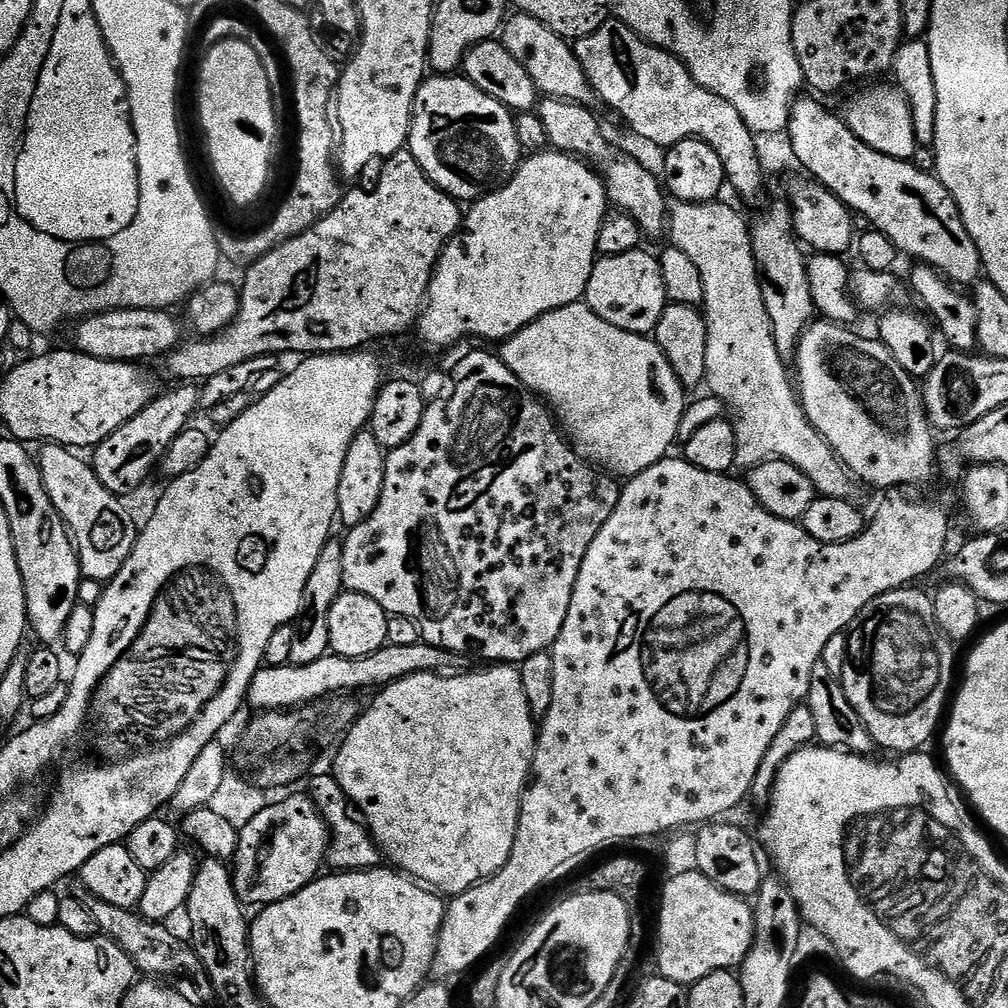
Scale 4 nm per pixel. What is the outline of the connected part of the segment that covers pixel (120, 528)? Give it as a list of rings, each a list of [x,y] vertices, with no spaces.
[[[45,443],[38,452],[38,463],[42,482],[46,486],[46,494],[50,494],[50,502],[58,510],[58,514],[68,525],[72,543],[76,545],[76,553],[80,559],[80,574],[85,581],[101,580],[107,582],[114,579],[118,570],[130,558],[136,545],[138,524],[132,521],[123,499],[115,496],[102,482],[98,482],[98,474],[83,455],[61,444]]]

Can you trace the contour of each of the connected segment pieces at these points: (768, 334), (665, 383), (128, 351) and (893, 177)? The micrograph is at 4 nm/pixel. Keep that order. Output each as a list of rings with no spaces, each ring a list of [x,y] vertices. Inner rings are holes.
[[[721,202],[673,203],[666,212],[666,232],[669,237],[672,235],[671,247],[687,254],[690,262],[694,262],[694,266],[698,266],[700,271],[704,291],[702,311],[708,327],[704,384],[711,395],[723,402],[729,413],[733,412],[731,415],[736,426],[736,468],[751,470],[767,460],[785,460],[798,466],[798,470],[802,470],[802,474],[810,478],[819,495],[852,500],[853,477],[844,463],[836,457],[835,450],[821,438],[818,430],[808,420],[794,387],[789,365],[778,354],[774,330],[770,326],[770,314],[766,314],[766,302],[762,302],[760,275],[752,253],[752,233],[746,224],[744,228],[743,218],[730,205]]]
[[[577,302],[562,306],[553,312],[544,313],[544,315],[539,316],[534,322],[527,324],[520,332],[515,332],[515,334],[509,336],[507,340],[499,345],[499,348],[498,355],[500,359],[519,378],[521,385],[527,388],[529,392],[546,401],[547,407],[554,413],[563,435],[567,438],[576,456],[598,467],[601,471],[616,478],[621,478],[620,476],[622,476],[623,478],[621,479],[629,480],[637,476],[638,473],[641,473],[642,470],[646,470],[658,463],[658,461],[665,459],[669,453],[667,451],[670,446],[672,444],[675,445],[679,432],[679,424],[688,405],[688,398],[684,396],[686,395],[686,389],[680,383],[678,374],[674,374],[674,370],[670,366],[666,354],[662,354],[662,350],[656,345],[656,341],[651,335],[618,330],[618,326],[610,326],[610,322],[598,318],[598,314],[594,314],[594,310],[588,307],[587,303]]]
[[[115,308],[113,312],[98,312],[94,316],[85,316],[75,325],[76,344],[79,351],[85,352],[99,360],[127,360],[129,362],[144,362],[151,356],[163,357],[181,343],[180,324],[172,317],[173,313],[158,308]]]
[[[807,95],[797,96],[792,103],[786,129],[801,169],[816,183],[834,193],[857,217],[866,219],[875,231],[886,234],[886,238],[894,242],[897,253],[904,255],[905,252],[906,255],[913,256],[913,261],[928,264],[931,268],[935,268],[945,280],[957,286],[975,285],[982,276],[978,246],[974,238],[970,238],[970,230],[966,230],[962,222],[962,214],[950,190],[946,190],[940,177],[931,172],[923,173],[908,160],[887,157],[886,154],[871,149],[855,136],[844,118],[839,115],[836,117],[826,105],[811,100],[811,98],[816,98]]]

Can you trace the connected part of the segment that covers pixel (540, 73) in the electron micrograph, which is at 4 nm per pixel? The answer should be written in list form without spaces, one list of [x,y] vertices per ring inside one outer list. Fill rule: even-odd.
[[[525,12],[509,15],[502,25],[502,42],[506,50],[510,50],[510,54],[522,62],[522,66],[526,66],[526,74],[534,78],[534,86],[541,97],[589,106],[597,103],[596,92],[582,70],[582,62],[578,62],[575,47],[557,32],[538,22],[538,18]]]

